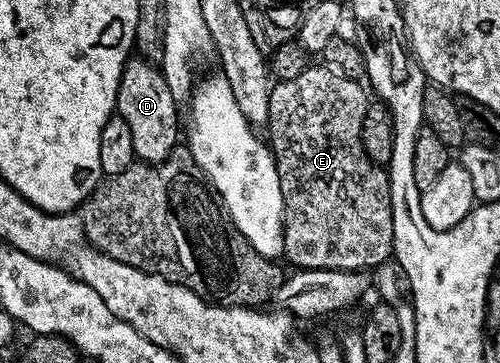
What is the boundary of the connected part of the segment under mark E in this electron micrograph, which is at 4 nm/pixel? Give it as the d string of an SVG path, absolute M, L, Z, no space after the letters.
M308 66L296 74L296 78L277 81L270 90L268 147L274 153L280 194L284 198L284 256L298 270L374 270L385 265L394 254L390 172L383 165L372 163L360 138L360 126L368 103L367 89L362 89L359 81L349 80L337 70L319 67Z

